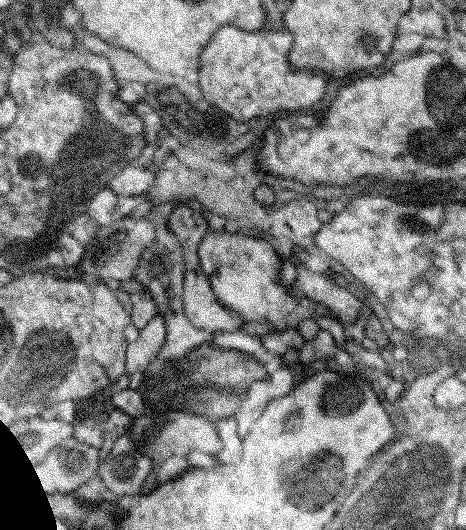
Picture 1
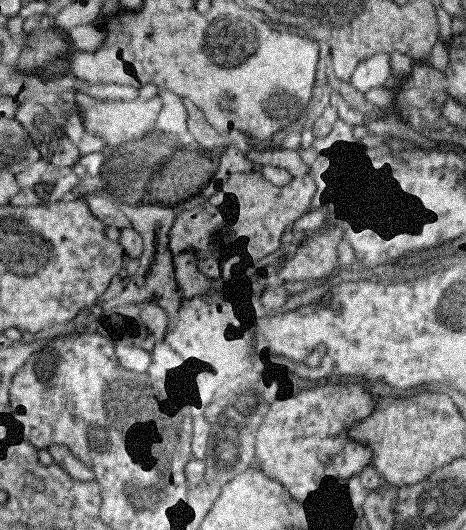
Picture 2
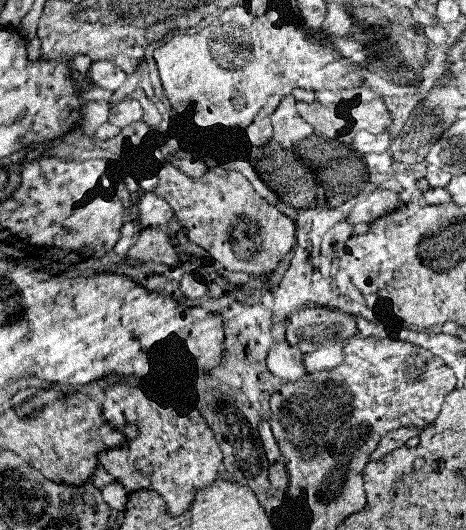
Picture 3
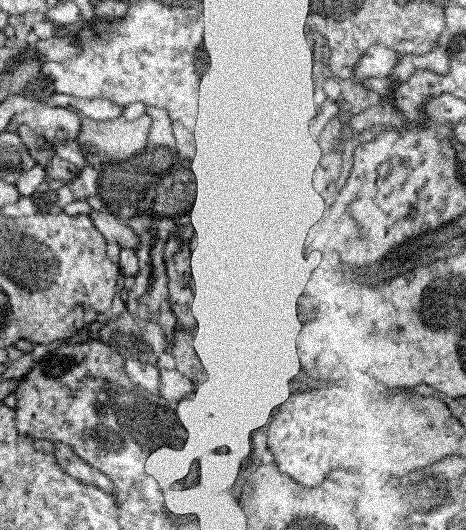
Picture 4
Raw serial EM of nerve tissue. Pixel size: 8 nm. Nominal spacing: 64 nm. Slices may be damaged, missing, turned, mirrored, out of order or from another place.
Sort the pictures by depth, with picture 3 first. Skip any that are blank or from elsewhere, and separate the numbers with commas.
3, 2, 4, 1

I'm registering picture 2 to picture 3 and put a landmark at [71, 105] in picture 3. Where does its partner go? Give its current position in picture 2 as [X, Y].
[405, 106]

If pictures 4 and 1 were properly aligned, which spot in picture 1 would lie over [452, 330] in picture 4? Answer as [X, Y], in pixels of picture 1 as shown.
[432, 124]

